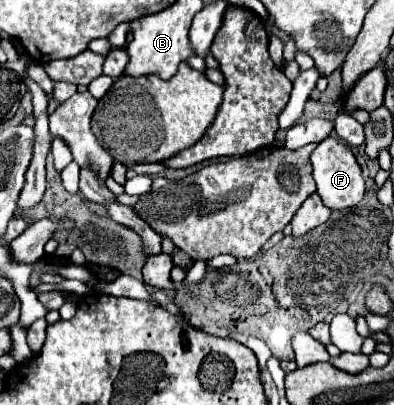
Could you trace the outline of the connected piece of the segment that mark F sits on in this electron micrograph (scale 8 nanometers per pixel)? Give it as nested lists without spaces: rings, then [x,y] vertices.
[[[326,137],[312,153],[312,167],[314,167],[314,181],[318,185],[318,195],[322,197],[324,205],[332,211],[342,211],[342,209],[350,209],[356,207],[362,197],[364,197],[364,177],[362,177],[362,169],[356,163],[354,153],[350,151],[350,147],[334,137]]]

